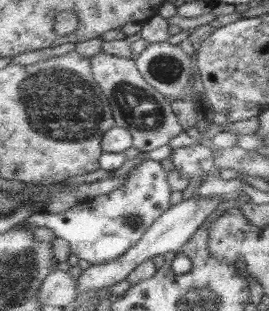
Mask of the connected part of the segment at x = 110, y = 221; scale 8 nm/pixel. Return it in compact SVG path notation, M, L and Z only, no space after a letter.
M147 157L129 171L121 186L109 193L77 202L64 213L37 211L24 222L52 228L58 238L68 242L72 254L90 264L103 264L123 257L135 247L151 225L172 207L170 197L172 189L168 183L168 171L159 161Z

